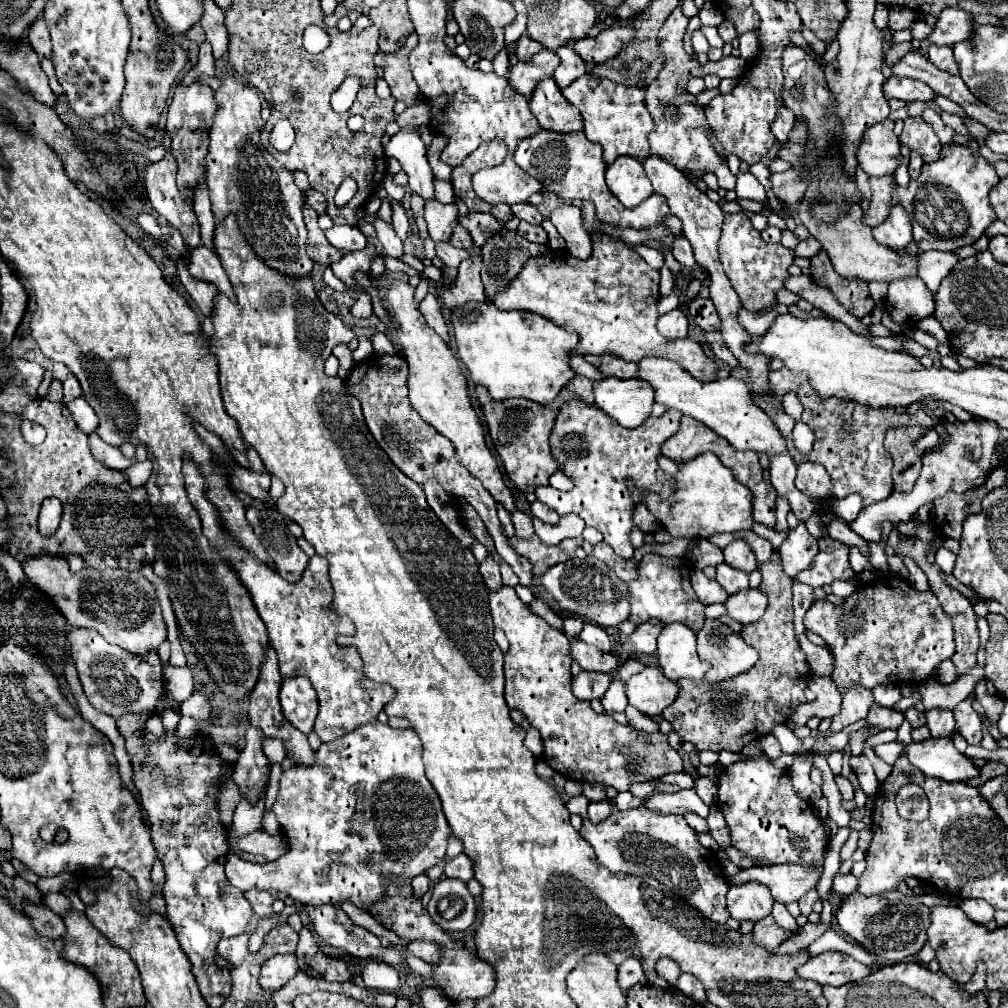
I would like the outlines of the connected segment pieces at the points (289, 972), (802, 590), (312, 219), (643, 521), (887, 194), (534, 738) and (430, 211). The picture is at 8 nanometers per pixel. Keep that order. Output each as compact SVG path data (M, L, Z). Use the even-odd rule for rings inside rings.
M294 954L286 956L274 956L262 966L260 974L260 986L266 990L278 990L282 988L290 978L298 974L298 962Z
M794 582L794 632L796 634L804 632L802 618L806 610L812 606L812 602L814 602L814 590L808 584Z
M304 206L304 222L306 222L306 230L308 230L308 242L306 242L308 258L312 258L314 262L324 264L324 266L338 262L342 258L342 252L338 248L330 246L330 242L326 240L324 232L318 226L318 214L310 206Z
M640 502L640 504L636 505L633 513L633 520L637 528L639 528L643 533L653 533L660 530L660 523L642 503L643 502Z
M942 146L940 158L932 164L924 164L920 178L910 180L906 188L898 186L892 176L868 180L872 188L872 198L868 210L864 212L864 224L870 228L878 226L888 216L890 200L892 196L896 196L910 214L914 240L920 250L954 252L962 246L974 244L984 234L984 230L996 220L996 214L988 204L988 192L1000 182L1000 178L994 166L984 156L980 156L978 152L972 154L966 146ZM946 188L952 188L952 198L946 198Z
M528 728L528 730L526 730L524 744L530 748L530 751L535 756L539 756L544 752L543 740L540 732L538 732L536 728Z
M428 202L424 218L428 222L428 234L434 242L450 242L452 230L458 224L458 206L456 202L446 206L440 202Z

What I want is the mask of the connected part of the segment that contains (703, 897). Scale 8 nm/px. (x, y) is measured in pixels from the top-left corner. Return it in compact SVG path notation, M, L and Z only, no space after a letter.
M576 796L568 800L566 808L582 816L583 825L579 833L594 848L596 858L602 866L610 868L612 872L652 876L674 890L676 896L684 898L708 920L726 924L730 918L726 908L726 892L730 884L718 866L716 854L698 842L696 832L688 826L684 816L652 814L652 810L640 806L634 810L612 812L603 822L593 824L587 814L589 804L588 798Z

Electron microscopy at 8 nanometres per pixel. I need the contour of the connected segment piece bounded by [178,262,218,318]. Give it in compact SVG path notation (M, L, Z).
M178 262L178 276L180 276L180 282L184 284L186 292L188 292L188 294L192 296L192 300L196 302L198 310L200 310L206 318L210 318L210 316L212 316L212 310L214 310L214 298L216 298L216 294L218 294L216 286L212 286L212 284L208 284L208 282L202 282L202 280L196 280L182 262Z

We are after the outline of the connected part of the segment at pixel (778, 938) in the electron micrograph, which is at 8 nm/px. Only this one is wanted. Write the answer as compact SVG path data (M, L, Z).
M766 916L762 918L760 922L756 922L754 926L754 940L768 948L768 950L774 950L776 946L780 946L784 940L792 938L794 934L800 932L800 926L796 926L796 930L780 930L780 926L776 926L774 918L772 916Z

